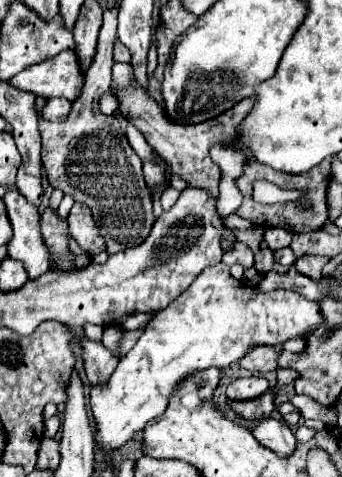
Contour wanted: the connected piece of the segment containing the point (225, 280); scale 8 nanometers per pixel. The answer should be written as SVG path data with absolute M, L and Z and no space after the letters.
M218 263L204 269L200 277L196 277L196 281L180 297L176 297L172 305L168 305L168 309L158 311L150 319L144 335L138 339L132 351L118 361L118 367L114 369L110 379L106 383L90 387L90 409L96 423L94 441L100 445L104 455L112 455L114 451L118 451L126 441L134 439L148 421L162 415L166 411L168 397L176 391L178 383L186 375L208 367L230 367L248 353L250 345L278 347L292 337L304 337L312 333L314 327L322 323L318 305L314 301L306 301L294 291L276 289L260 295L252 295L250 291L250 287L230 275L228 265Z

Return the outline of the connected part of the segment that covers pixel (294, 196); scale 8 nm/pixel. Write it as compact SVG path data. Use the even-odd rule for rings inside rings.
M254 181L254 191L252 197L254 201L262 203L262 205L274 205L274 203L288 203L288 201L298 201L304 195L304 191L288 191L288 189L280 189L278 185L270 183L270 181Z

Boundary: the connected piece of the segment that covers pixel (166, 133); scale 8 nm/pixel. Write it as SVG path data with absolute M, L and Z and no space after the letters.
M132 83L128 87L114 89L114 95L118 99L118 113L122 117L126 117L126 119L132 121L132 125L144 135L144 139L148 141L148 145L160 157L164 157L164 161L168 161L168 165L170 165L170 169L172 169L174 175L182 177L188 185L206 189L214 197L218 197L220 169L210 159L208 149L212 145L216 145L216 143L232 143L238 137L236 135L236 127L242 123L242 119L246 117L246 113L254 105L254 99L252 97L240 101L232 109L224 111L220 117L214 117L212 121L204 121L204 123L198 123L198 125L176 125L176 123L168 121L164 109L152 97L148 97L148 93L140 85L136 85L136 83Z

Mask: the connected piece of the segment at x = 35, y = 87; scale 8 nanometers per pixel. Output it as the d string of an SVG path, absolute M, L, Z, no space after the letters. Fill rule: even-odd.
M70 49L48 61L30 65L16 73L16 77L8 79L8 83L20 91L34 93L36 97L64 97L68 101L76 101L84 85L84 75L74 51Z

